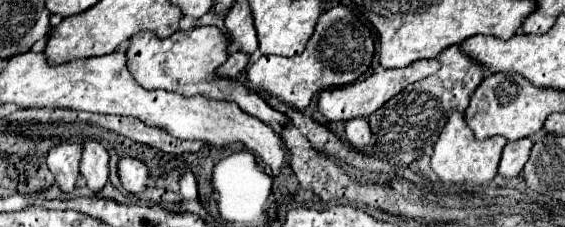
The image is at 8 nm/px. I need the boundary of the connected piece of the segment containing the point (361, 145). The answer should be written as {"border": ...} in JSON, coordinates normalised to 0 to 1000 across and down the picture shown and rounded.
{"border":[[[628,515],[628,524],[618,524],[611,533],[611,604],[614,621],[621,630],[625,656],[632,665],[642,665],[653,621],[657,621],[657,568],[653,568],[653,533],[646,515]]]}

